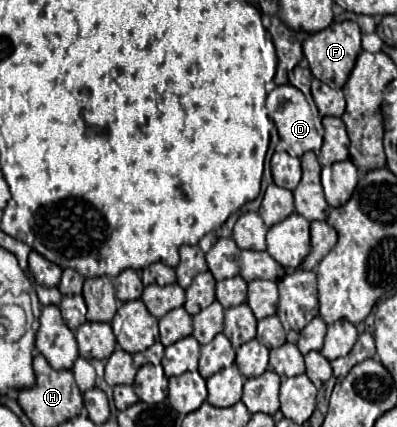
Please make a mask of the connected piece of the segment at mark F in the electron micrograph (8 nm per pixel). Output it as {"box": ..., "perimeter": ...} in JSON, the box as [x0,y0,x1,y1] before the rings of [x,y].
{"box":[302,22,362,88],"perimeter":[[[332,22],[326,30],[320,30],[320,32],[314,32],[310,34],[304,44],[302,44],[302,50],[304,50],[304,57],[308,61],[309,69],[314,78],[318,78],[320,82],[328,84],[328,86],[336,86],[336,88],[342,88],[356,64],[356,58],[358,54],[362,52],[362,46],[360,46],[360,28],[356,22]]]}

